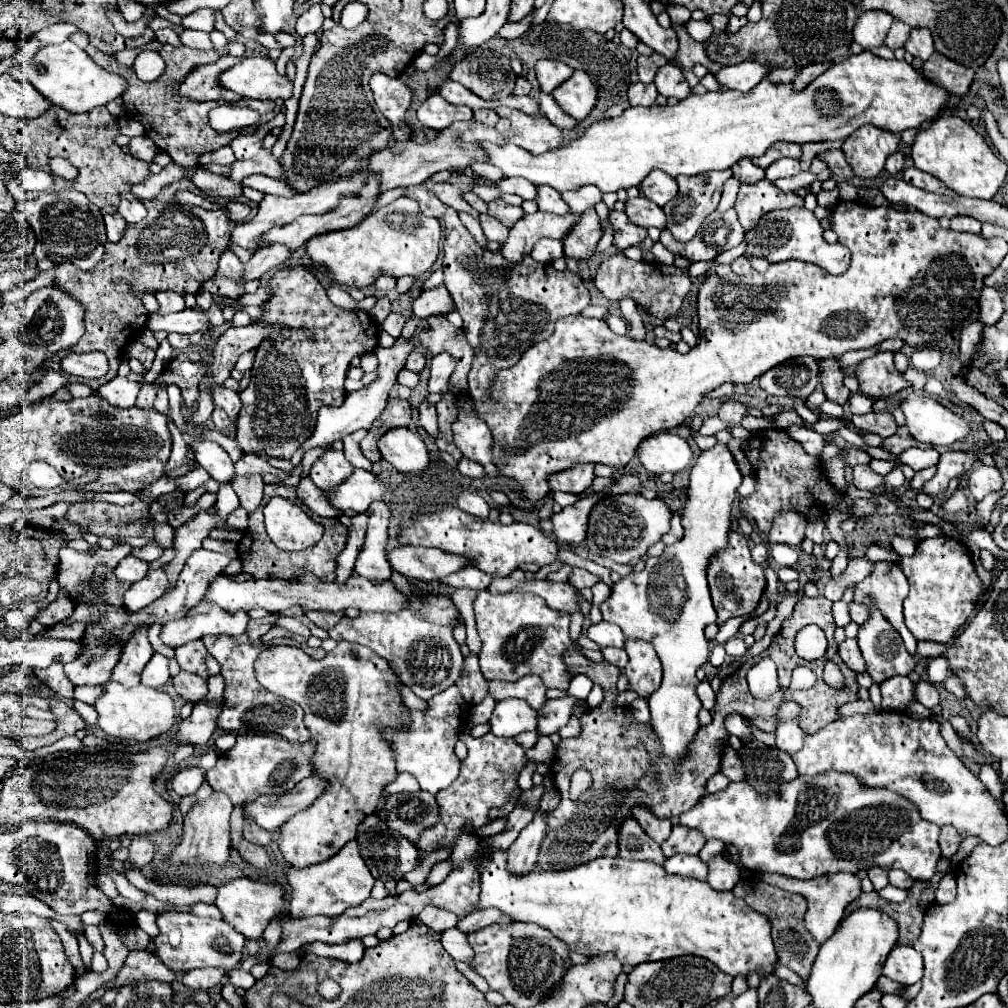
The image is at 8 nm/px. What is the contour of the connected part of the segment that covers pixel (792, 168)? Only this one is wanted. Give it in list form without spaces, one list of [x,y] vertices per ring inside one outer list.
[[[779,159],[765,169],[765,177],[769,181],[775,181],[779,177],[795,177],[797,173],[801,173],[797,159]]]

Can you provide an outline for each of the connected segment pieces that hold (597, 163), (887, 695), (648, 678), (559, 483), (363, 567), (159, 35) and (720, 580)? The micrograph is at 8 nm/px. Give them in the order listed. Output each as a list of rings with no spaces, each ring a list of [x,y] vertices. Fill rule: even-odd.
[[[869,51],[859,55],[849,55],[847,59],[831,65],[823,75],[819,75],[805,91],[789,93],[789,85],[773,85],[763,79],[751,91],[717,91],[705,95],[689,95],[675,105],[653,105],[653,107],[629,107],[621,117],[593,121],[579,137],[571,139],[567,145],[541,155],[533,155],[513,143],[493,145],[481,143],[489,165],[503,171],[503,177],[525,177],[535,185],[549,185],[559,193],[577,189],[583,185],[595,185],[601,191],[619,191],[629,187],[639,187],[651,169],[661,169],[671,177],[697,175],[703,171],[729,169],[743,157],[759,157],[777,141],[809,143],[809,141],[835,141],[847,139],[861,125],[875,125],[891,133],[901,133],[909,127],[919,127],[925,119],[937,117],[937,113],[947,103],[949,93],[923,75],[919,75],[907,61],[881,59]]]
[[[895,675],[891,679],[885,679],[879,687],[883,693],[883,709],[887,711],[903,711],[905,705],[915,699],[913,683],[909,677]]]
[[[625,639],[625,651],[629,655],[625,673],[631,689],[641,697],[649,697],[661,685],[661,661],[653,645],[643,639]]]
[[[593,463],[591,465],[575,465],[567,471],[559,471],[549,475],[549,489],[551,491],[565,491],[565,493],[583,493],[591,487],[595,479]]]
[[[373,501],[369,507],[369,529],[367,539],[357,557],[355,571],[369,579],[371,583],[383,583],[391,577],[391,567],[385,559],[385,543],[387,543],[387,523],[389,523],[389,507],[385,501]]]
[[[169,27],[155,31],[155,39],[161,41],[161,43],[171,43],[171,45],[179,45],[179,43],[181,43],[177,31],[175,31],[175,29],[169,29]]]
[[[729,531],[729,545],[725,549],[719,549],[707,565],[707,581],[709,581],[709,589],[711,589],[711,599],[713,599],[713,607],[717,611],[717,621],[705,627],[705,637],[711,641],[719,627],[731,619],[731,617],[741,617],[741,615],[749,615],[755,611],[763,591],[765,591],[765,575],[763,569],[753,561],[751,551],[749,551],[749,539],[743,533],[737,531]],[[735,595],[741,595],[741,603],[735,603]]]

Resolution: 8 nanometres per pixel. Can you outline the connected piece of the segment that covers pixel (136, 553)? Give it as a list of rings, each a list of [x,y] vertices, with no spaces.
[[[149,543],[149,545],[143,545],[143,547],[133,547],[133,551],[131,551],[133,557],[143,559],[143,561],[147,561],[147,563],[159,559],[161,553],[163,553],[163,547],[161,547],[159,543]]]

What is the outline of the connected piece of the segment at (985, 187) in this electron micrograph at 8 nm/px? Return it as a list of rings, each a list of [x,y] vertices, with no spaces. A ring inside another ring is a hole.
[[[939,117],[927,129],[921,129],[911,147],[913,165],[939,181],[943,181],[951,191],[965,197],[993,199],[997,189],[1007,177],[1007,163],[1001,161],[985,139],[961,117]]]

